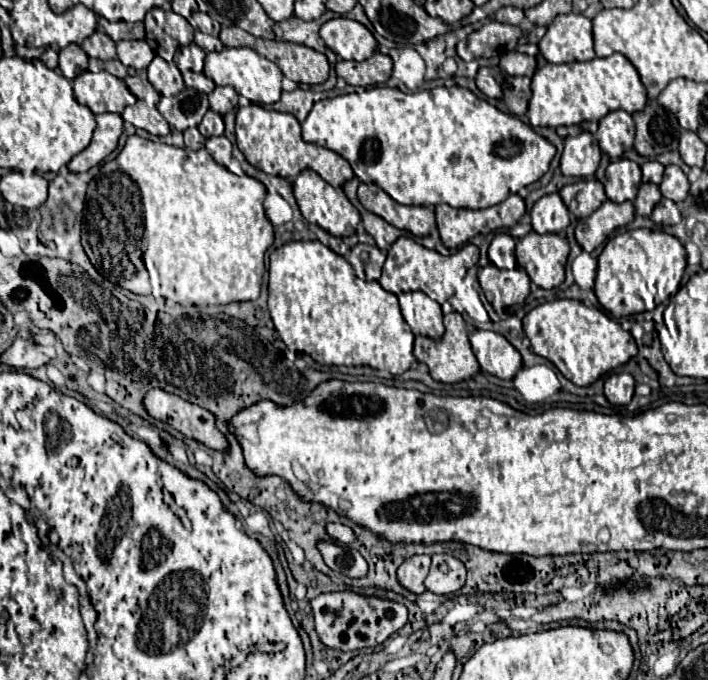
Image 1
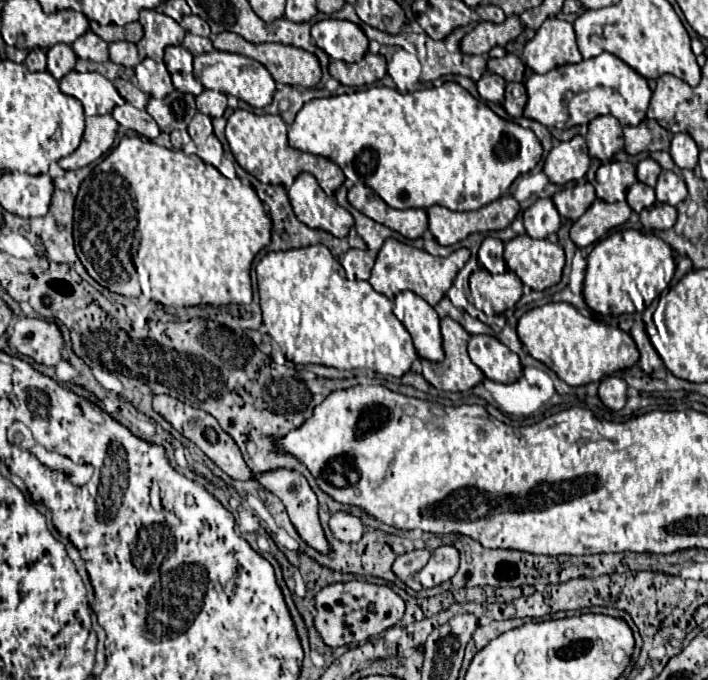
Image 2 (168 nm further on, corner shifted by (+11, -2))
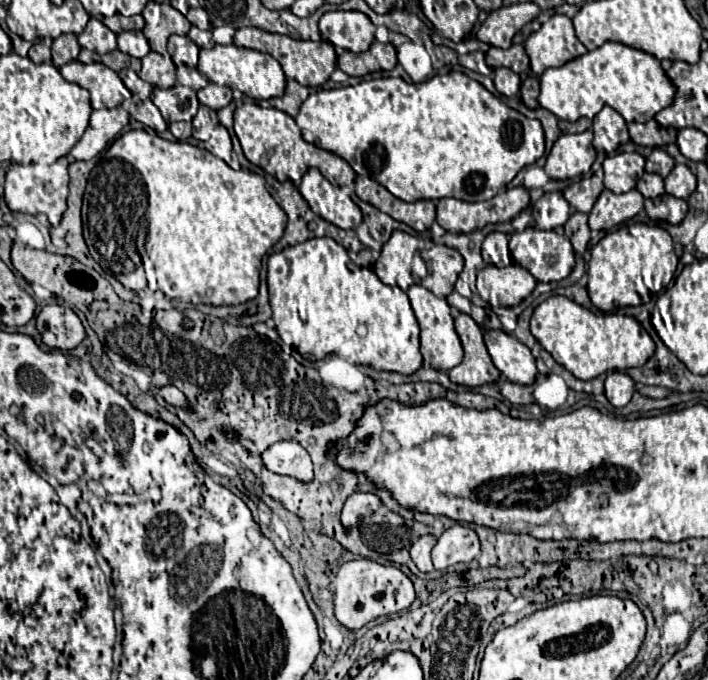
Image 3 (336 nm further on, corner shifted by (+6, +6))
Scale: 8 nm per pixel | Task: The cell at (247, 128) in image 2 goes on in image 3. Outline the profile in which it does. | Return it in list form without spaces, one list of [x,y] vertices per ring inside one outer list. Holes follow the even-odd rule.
[[[245,102],[235,110],[233,128],[241,142],[245,158],[281,182],[291,180],[295,186],[299,186],[303,174],[309,168],[317,168],[333,186],[345,186],[355,180],[353,168],[341,156],[305,142],[295,120],[277,108],[261,108],[255,102]]]

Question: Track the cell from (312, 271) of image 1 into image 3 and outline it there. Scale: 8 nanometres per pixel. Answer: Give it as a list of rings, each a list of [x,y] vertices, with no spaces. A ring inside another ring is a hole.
[[[311,238],[303,244],[287,246],[281,252],[271,254],[267,260],[267,286],[275,328],[281,340],[293,346],[303,358],[315,362],[327,354],[337,354],[355,364],[367,364],[377,370],[401,374],[413,374],[421,366],[419,324],[405,292],[397,286],[383,284],[373,270],[355,266],[347,256],[347,250],[333,238]],[[359,324],[367,326],[365,338],[359,338],[355,332]]]

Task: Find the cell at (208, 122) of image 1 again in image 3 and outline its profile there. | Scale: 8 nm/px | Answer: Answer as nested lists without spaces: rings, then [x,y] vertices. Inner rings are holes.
[[[200,105],[195,118],[192,120],[192,136],[197,140],[203,141],[204,144],[211,138],[213,130],[217,126],[222,126],[214,114],[216,114],[215,111],[212,111],[205,105]]]

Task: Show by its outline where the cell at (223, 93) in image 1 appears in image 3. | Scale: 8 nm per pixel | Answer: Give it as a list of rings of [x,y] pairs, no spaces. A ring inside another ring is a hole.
[[[209,82],[203,90],[197,92],[197,98],[201,104],[209,106],[211,110],[221,110],[231,102],[231,90],[227,86],[217,86]]]

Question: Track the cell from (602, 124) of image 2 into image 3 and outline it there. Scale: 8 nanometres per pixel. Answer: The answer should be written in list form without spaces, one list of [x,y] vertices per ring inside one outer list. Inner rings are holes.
[[[605,106],[593,118],[593,132],[595,132],[595,140],[593,140],[595,150],[603,150],[607,154],[613,154],[621,144],[629,142],[627,122],[611,106]]]

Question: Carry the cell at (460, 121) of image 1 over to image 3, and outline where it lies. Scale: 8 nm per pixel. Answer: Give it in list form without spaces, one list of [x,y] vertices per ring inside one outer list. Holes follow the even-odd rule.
[[[449,72],[445,76],[437,74],[419,84],[407,84],[403,78],[383,76],[361,80],[355,86],[315,90],[301,104],[295,122],[301,128],[305,142],[341,156],[359,176],[373,178],[375,166],[375,180],[395,198],[405,202],[441,200],[447,196],[465,202],[491,200],[523,166],[537,162],[545,150],[539,120],[529,120],[521,112],[509,108],[463,72]]]

